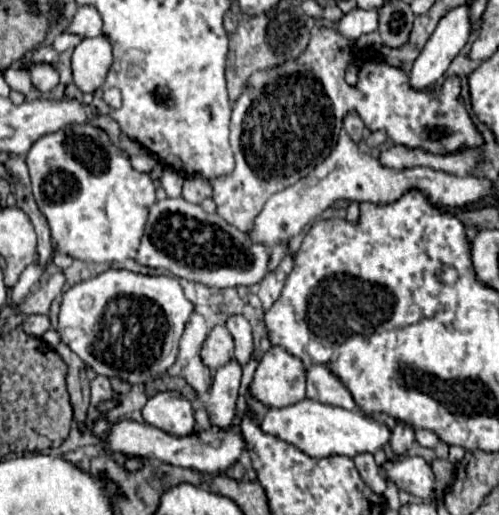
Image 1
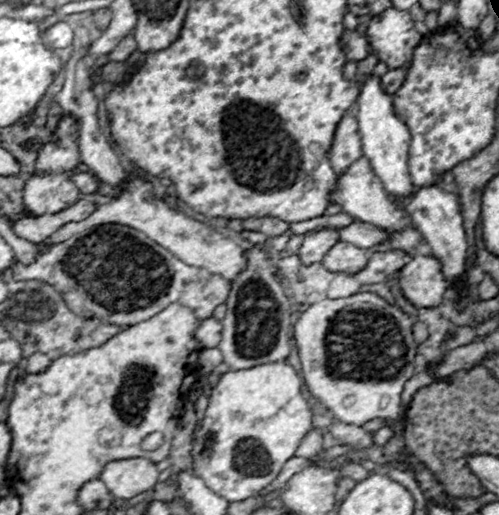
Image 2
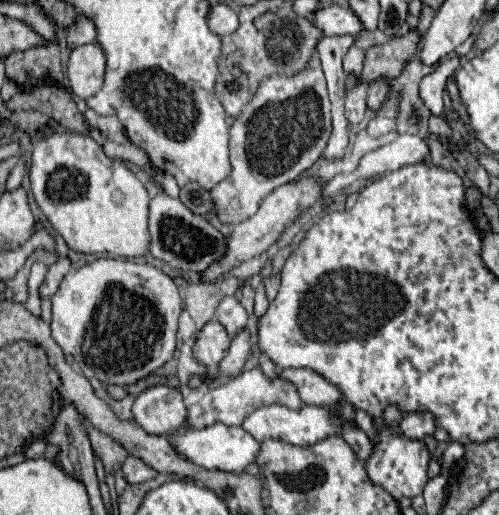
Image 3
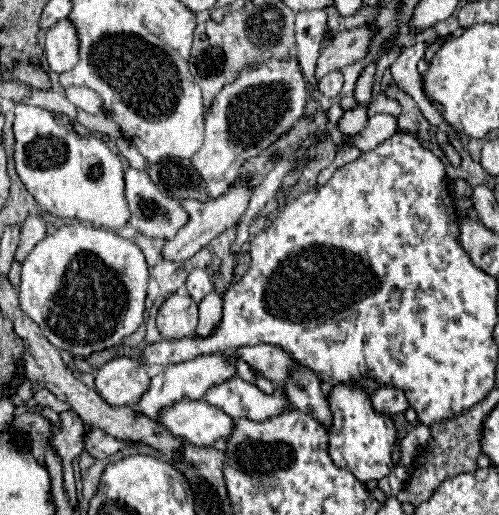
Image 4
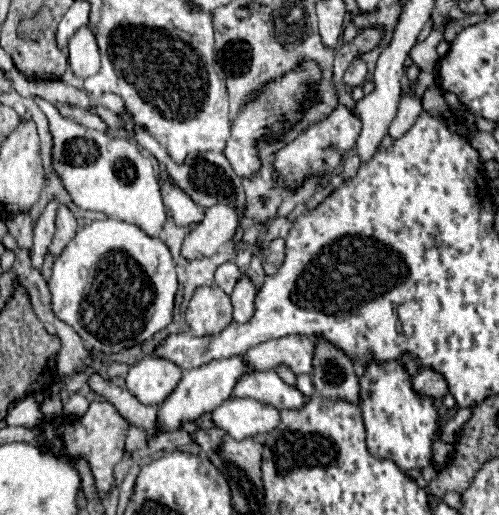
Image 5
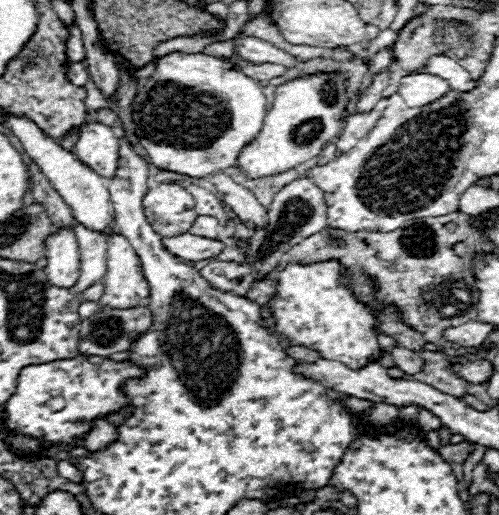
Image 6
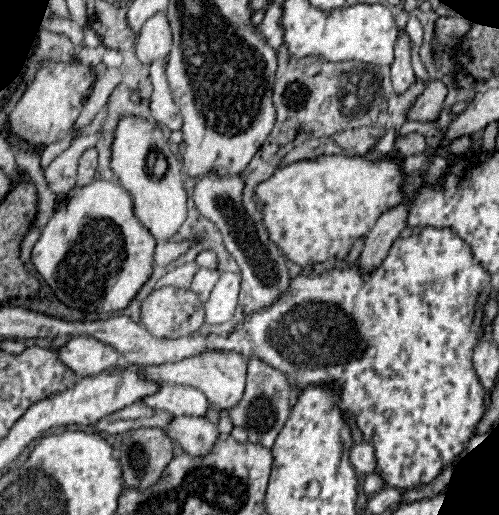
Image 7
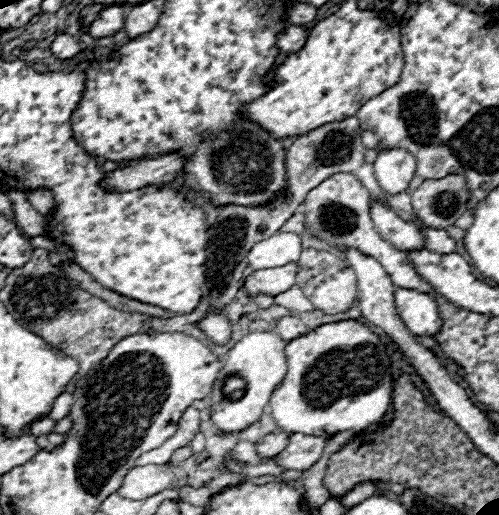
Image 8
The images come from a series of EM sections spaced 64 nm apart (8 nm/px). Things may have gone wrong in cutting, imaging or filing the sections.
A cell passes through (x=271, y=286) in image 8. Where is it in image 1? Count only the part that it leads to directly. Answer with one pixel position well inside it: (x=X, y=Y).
(x=237, y=325)

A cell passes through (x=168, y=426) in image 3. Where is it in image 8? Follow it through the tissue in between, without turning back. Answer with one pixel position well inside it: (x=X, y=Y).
(x=420, y=313)

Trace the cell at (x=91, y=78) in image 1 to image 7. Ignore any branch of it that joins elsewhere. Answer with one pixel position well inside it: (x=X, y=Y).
(x=154, y=42)

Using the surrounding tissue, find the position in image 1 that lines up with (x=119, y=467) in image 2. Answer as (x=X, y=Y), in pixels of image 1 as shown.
(x=101, y=60)

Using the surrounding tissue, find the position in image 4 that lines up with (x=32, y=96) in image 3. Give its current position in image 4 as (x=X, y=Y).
(x=10, y=65)

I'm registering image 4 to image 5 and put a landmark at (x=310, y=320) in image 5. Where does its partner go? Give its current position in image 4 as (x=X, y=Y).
(x=276, y=328)

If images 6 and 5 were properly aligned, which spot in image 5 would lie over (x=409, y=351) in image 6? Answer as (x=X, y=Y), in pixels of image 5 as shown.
(x=346, y=67)

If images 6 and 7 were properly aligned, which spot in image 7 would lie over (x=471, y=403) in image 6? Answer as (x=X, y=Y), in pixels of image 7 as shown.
(x=467, y=106)

